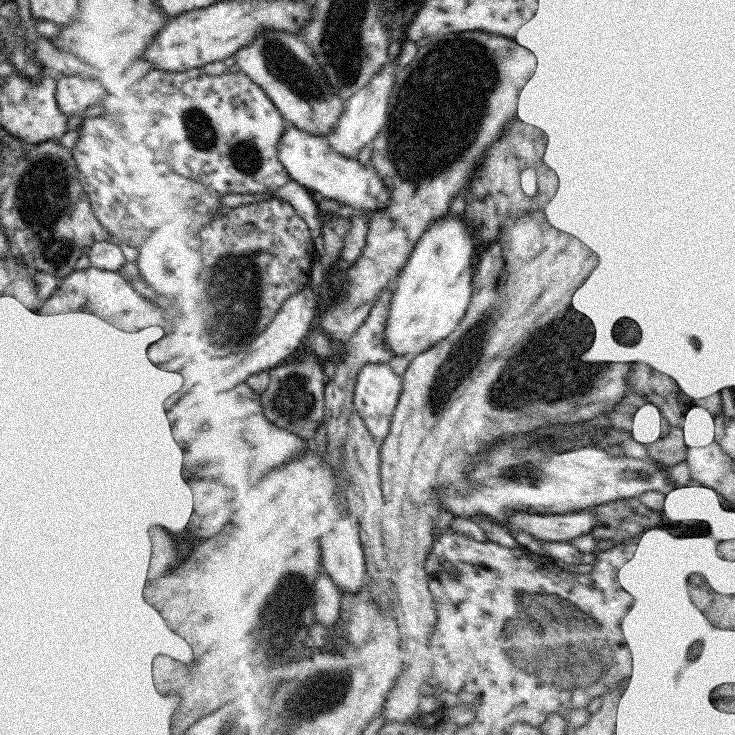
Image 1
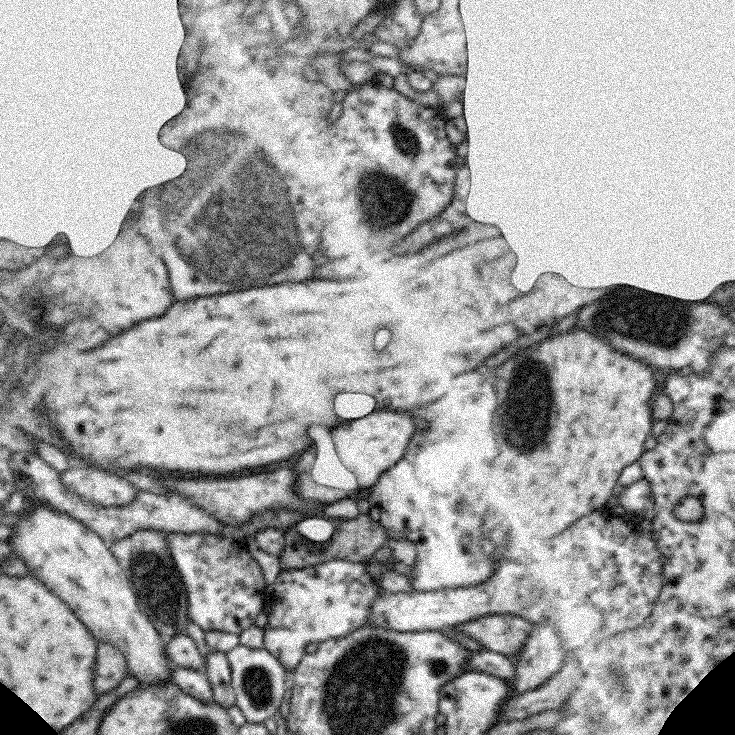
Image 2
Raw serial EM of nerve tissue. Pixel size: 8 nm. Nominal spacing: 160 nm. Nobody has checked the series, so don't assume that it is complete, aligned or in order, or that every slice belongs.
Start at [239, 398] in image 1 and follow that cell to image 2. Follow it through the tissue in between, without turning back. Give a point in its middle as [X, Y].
[227, 591]

